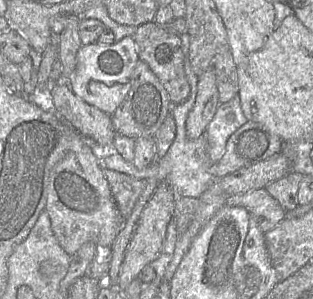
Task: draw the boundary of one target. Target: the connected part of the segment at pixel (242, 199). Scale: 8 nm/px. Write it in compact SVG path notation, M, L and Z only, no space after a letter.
M264 188L229 196L224 205L245 208L264 234L283 221L287 213Z

